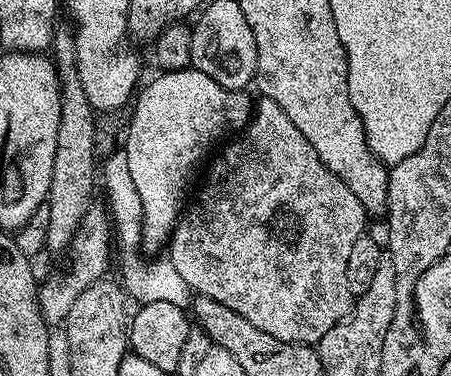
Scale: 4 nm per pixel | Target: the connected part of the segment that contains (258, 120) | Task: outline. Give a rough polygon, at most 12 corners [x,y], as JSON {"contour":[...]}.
{"contour":[[277,101],[169,258],[277,341],[353,310],[367,210]]}

